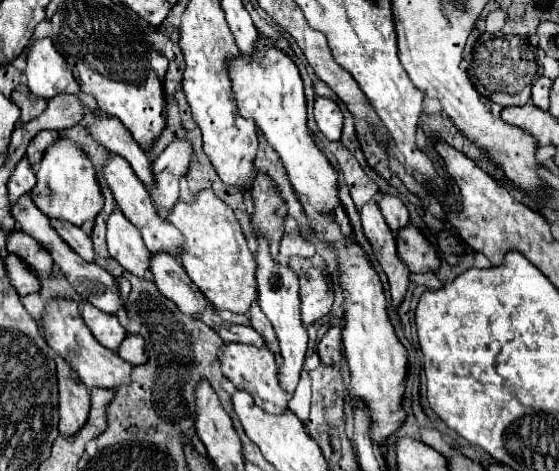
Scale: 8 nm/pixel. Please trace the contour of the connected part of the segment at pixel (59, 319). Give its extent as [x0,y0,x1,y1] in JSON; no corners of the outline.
[44,301,132,389]

